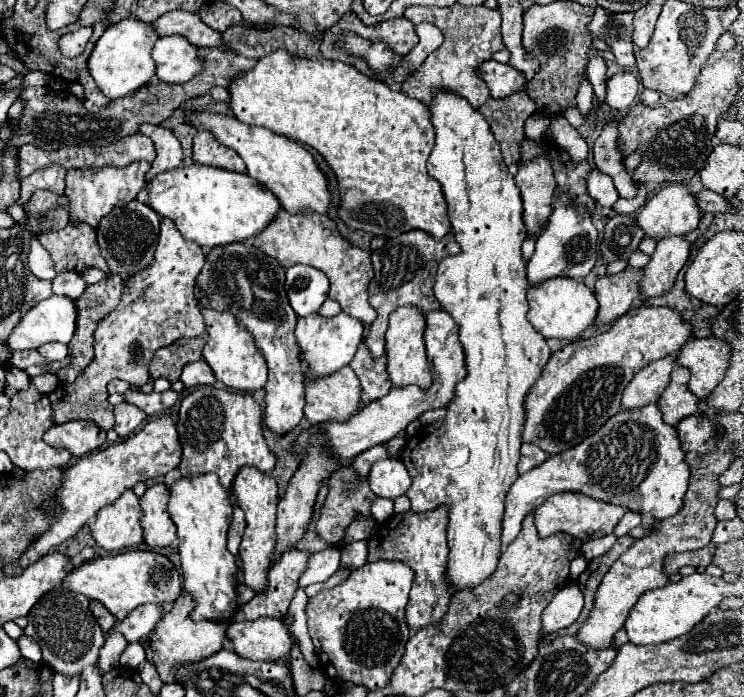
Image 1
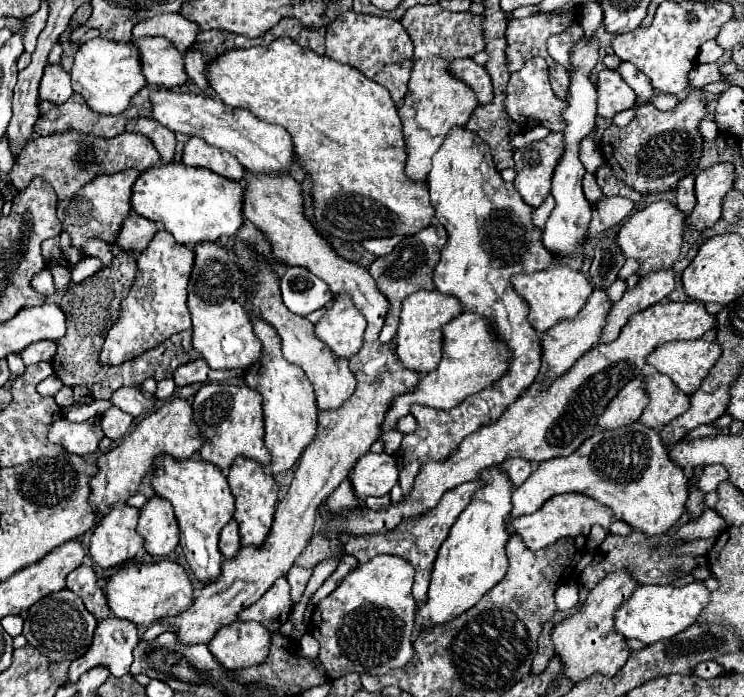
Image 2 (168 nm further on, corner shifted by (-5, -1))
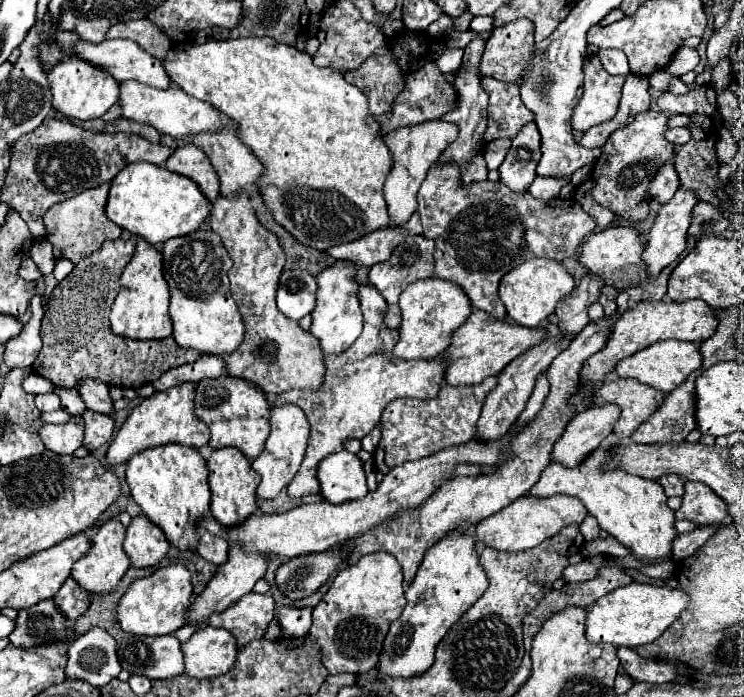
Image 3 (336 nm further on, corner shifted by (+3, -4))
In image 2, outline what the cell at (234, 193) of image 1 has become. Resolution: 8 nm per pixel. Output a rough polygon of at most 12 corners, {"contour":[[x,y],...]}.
{"contour":[[185,164],[137,178],[133,212],[179,244],[243,226],[245,186]]}

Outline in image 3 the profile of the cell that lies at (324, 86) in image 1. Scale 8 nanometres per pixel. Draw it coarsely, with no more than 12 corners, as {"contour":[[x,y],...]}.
{"contour":[[271,37],[171,49],[301,245],[385,229],[367,97]]}

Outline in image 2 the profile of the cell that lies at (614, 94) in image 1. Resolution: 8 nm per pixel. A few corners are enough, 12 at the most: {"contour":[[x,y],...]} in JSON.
{"contour":[[615,70],[599,72],[597,114],[635,106],[635,92]]}

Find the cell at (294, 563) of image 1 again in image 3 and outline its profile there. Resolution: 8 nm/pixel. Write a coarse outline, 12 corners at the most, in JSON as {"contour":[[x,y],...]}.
{"contour":[[249,593],[207,623],[227,629],[237,647],[265,635],[275,601]]}

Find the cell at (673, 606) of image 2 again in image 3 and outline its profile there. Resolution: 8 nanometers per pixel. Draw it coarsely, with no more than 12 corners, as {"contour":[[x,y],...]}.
{"contour":[[629,583],[587,611],[591,643],[653,643],[685,609],[681,589]]}

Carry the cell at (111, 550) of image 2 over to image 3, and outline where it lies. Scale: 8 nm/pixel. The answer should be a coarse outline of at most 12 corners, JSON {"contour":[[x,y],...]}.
{"contour":[[109,519],[71,577],[91,595],[109,595],[131,565],[125,527]]}

